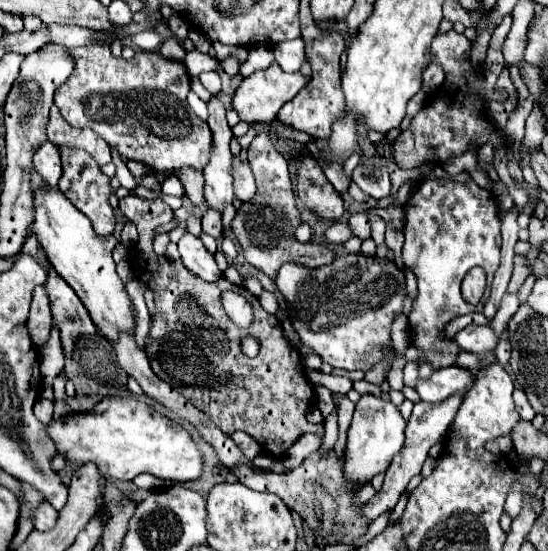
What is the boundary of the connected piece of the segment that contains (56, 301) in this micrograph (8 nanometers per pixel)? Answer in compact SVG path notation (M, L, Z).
M49 273L45 287L47 287L49 299L51 299L53 321L61 331L63 349L65 349L65 353L69 353L73 347L73 341L79 335L95 333L97 327L91 321L89 313L81 313L81 299L57 273Z

